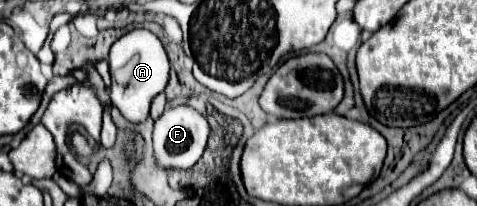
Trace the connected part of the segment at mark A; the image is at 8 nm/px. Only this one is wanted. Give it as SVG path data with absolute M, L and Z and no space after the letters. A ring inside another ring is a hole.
M133 29L111 47L109 55L111 69L111 103L121 111L129 123L143 123L149 117L149 105L157 93L161 93L169 79L169 59L157 35L147 29Z

